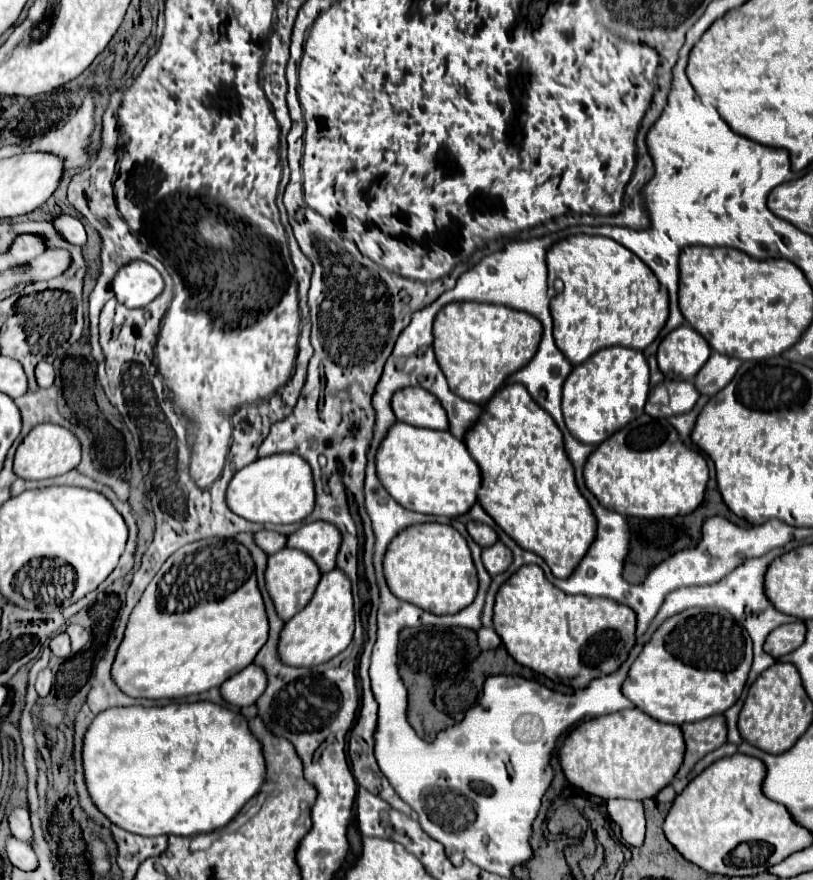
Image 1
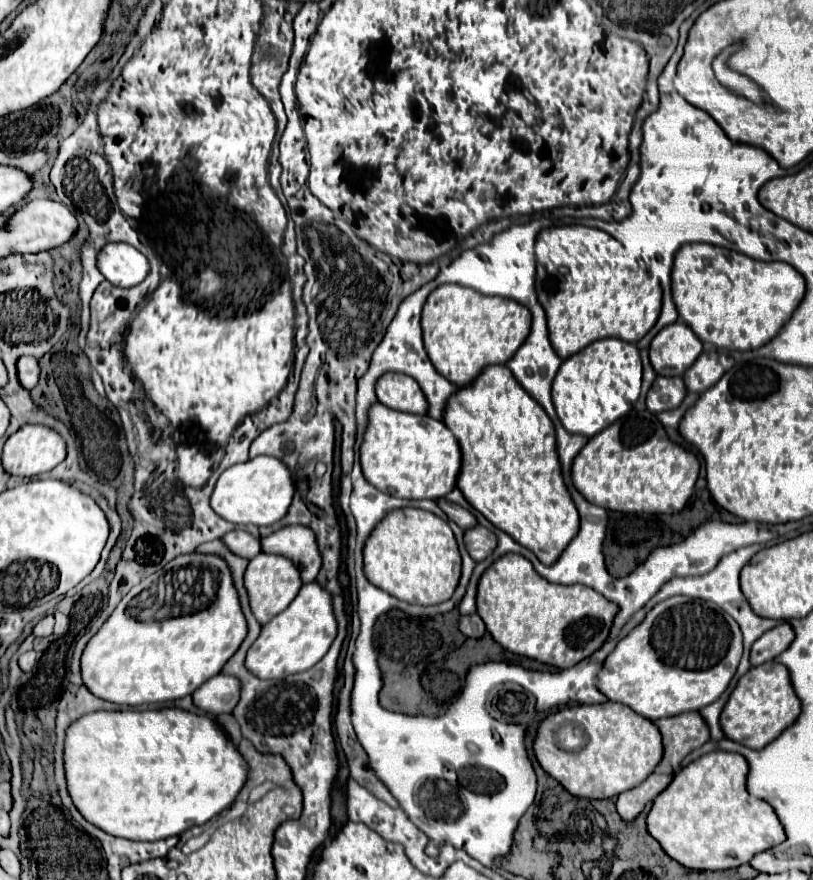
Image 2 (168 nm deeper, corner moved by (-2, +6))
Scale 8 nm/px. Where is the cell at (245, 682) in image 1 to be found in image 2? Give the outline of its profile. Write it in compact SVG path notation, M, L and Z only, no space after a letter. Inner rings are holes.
M215 675L193 691L193 705L211 715L231 713L239 701L239 681L229 675Z

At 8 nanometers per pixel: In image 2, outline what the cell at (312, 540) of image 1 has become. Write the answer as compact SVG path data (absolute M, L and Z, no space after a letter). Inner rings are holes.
M289 525L271 533L269 537L263 537L261 553L283 555L289 561L297 563L301 571L301 583L311 583L321 567L321 555L315 535L309 527L303 525Z

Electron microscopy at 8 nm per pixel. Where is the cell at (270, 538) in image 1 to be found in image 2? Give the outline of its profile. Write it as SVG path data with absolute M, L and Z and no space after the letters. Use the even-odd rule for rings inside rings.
M231 531L231 533L225 533L221 537L223 545L229 547L231 553L243 557L243 559L253 559L259 551L261 551L261 545L259 545L259 537L253 537L245 531Z

